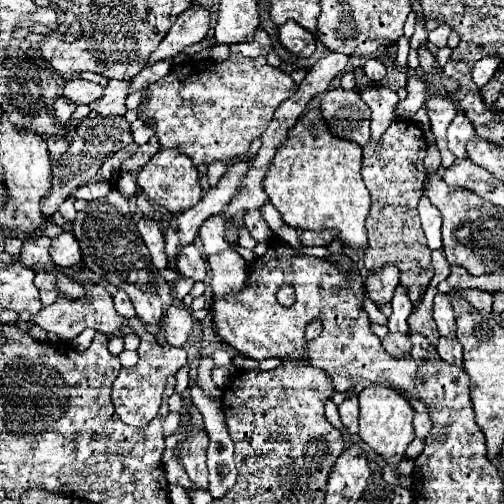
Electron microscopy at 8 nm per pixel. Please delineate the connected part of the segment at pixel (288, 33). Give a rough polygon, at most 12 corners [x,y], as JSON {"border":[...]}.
{"border":[[298,22],[278,28],[280,42],[296,56],[312,56],[316,38]]}

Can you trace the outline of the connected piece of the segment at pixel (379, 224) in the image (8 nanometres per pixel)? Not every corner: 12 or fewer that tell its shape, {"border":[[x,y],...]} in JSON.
{"border":[[394,121],[364,146],[366,270],[416,304],[432,278],[418,200],[427,145]]}

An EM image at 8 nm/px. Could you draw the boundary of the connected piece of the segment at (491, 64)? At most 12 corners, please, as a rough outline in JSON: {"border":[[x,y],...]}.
{"border":[[494,56],[482,58],[472,71],[472,79],[482,88],[502,64]]}

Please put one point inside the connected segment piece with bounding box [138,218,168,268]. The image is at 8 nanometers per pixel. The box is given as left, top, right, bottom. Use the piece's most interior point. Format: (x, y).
(152, 235)

